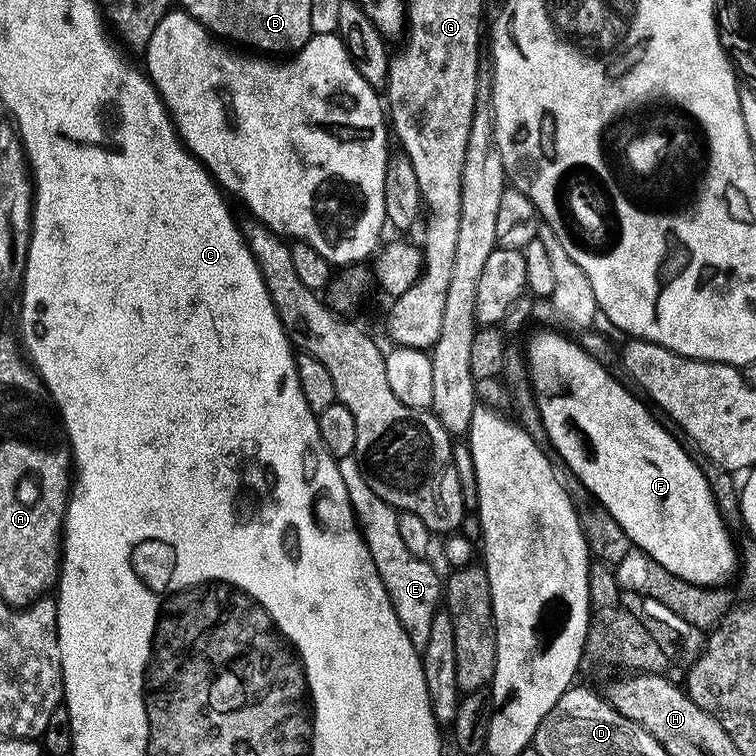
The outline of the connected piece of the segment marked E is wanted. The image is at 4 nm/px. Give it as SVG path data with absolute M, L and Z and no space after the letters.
M355 455L342 457L338 463L352 512L356 515L356 524L370 550L370 558L374 558L378 578L382 578L382 586L394 606L394 614L398 614L398 622L402 622L402 630L406 630L412 645L421 650L430 638L431 623L442 604L442 576L436 573L431 559L410 554L398 530L397 509L370 490L370 482L366 482L364 470Z

